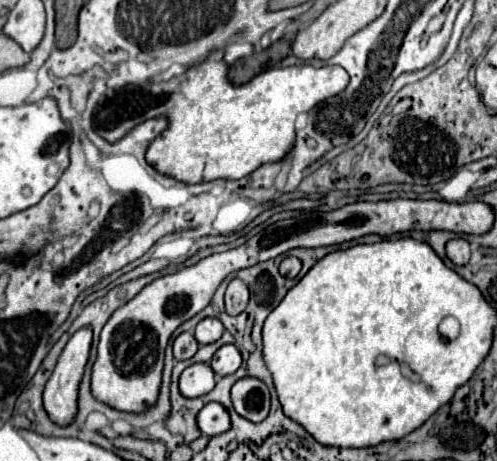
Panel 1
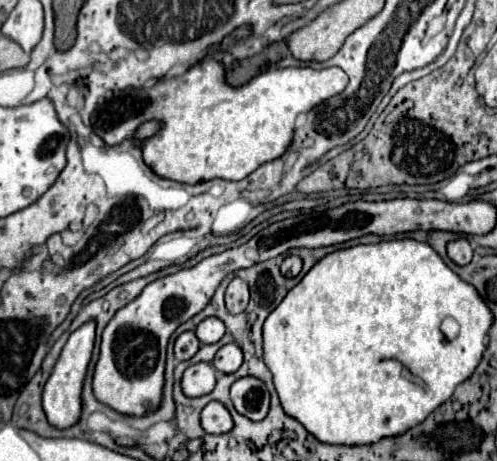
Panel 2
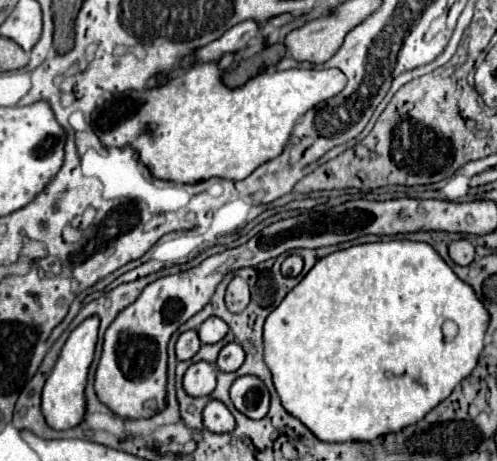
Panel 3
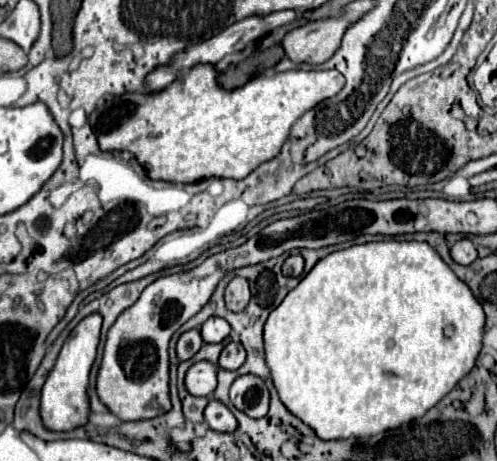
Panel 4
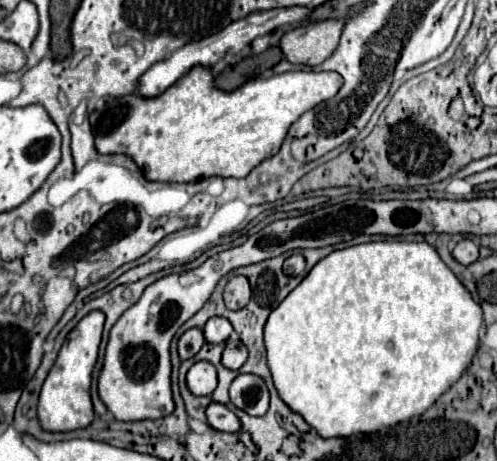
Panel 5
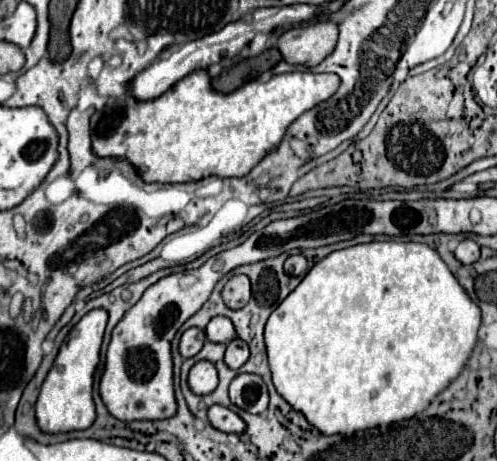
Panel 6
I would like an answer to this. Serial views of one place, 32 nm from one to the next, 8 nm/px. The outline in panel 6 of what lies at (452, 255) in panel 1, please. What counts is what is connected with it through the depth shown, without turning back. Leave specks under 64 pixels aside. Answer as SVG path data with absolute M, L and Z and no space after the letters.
M462 240L454 252L462 264L474 264L480 258L480 246L474 240Z

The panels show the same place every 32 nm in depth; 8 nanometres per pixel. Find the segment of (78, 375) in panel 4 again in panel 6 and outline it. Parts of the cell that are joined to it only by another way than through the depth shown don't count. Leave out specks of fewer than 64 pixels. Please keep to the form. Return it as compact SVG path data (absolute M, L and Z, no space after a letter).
M94 308L80 322L68 332L64 338L60 352L50 368L40 396L36 400L36 422L38 428L46 434L62 434L74 430L86 430L96 420L96 406L92 400L92 386L94 386L94 372L100 364L100 348L102 338L108 322L108 312L104 308Z

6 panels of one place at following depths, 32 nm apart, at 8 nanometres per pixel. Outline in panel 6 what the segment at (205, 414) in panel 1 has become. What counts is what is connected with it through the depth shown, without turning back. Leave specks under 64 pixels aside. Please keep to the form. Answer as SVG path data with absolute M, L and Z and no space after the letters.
M214 404L210 406L208 410L208 420L210 424L216 428L216 430L222 430L222 432L244 432L244 420L240 420L240 416L236 412L232 412L230 408L226 406L220 406L220 404Z

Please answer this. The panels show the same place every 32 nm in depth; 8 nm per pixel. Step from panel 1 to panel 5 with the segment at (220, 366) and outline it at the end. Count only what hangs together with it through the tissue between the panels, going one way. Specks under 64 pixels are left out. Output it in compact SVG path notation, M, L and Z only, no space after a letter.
M238 338L228 340L226 350L222 354L222 364L230 370L238 370L246 360L248 360L248 348L244 348L244 344Z

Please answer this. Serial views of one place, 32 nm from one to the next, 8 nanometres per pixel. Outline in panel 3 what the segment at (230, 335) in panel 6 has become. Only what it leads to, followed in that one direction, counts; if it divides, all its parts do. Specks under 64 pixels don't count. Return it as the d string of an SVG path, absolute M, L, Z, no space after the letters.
M212 316L212 318L208 318L208 320L200 326L198 336L200 336L200 340L202 340L204 344L216 344L216 342L220 342L220 340L228 334L228 330L230 330L230 328L228 328L228 324L224 324L224 320Z

